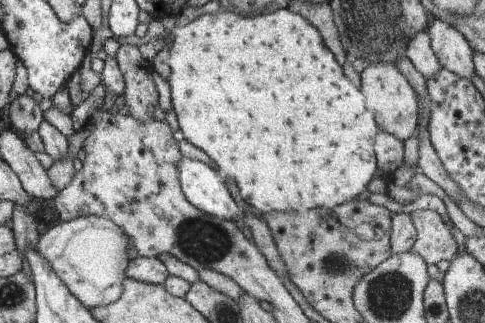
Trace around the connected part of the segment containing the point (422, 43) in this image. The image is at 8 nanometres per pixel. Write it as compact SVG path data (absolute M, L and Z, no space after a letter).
M424 30L411 37L403 53L426 81L441 68L436 54L431 50L429 35Z

